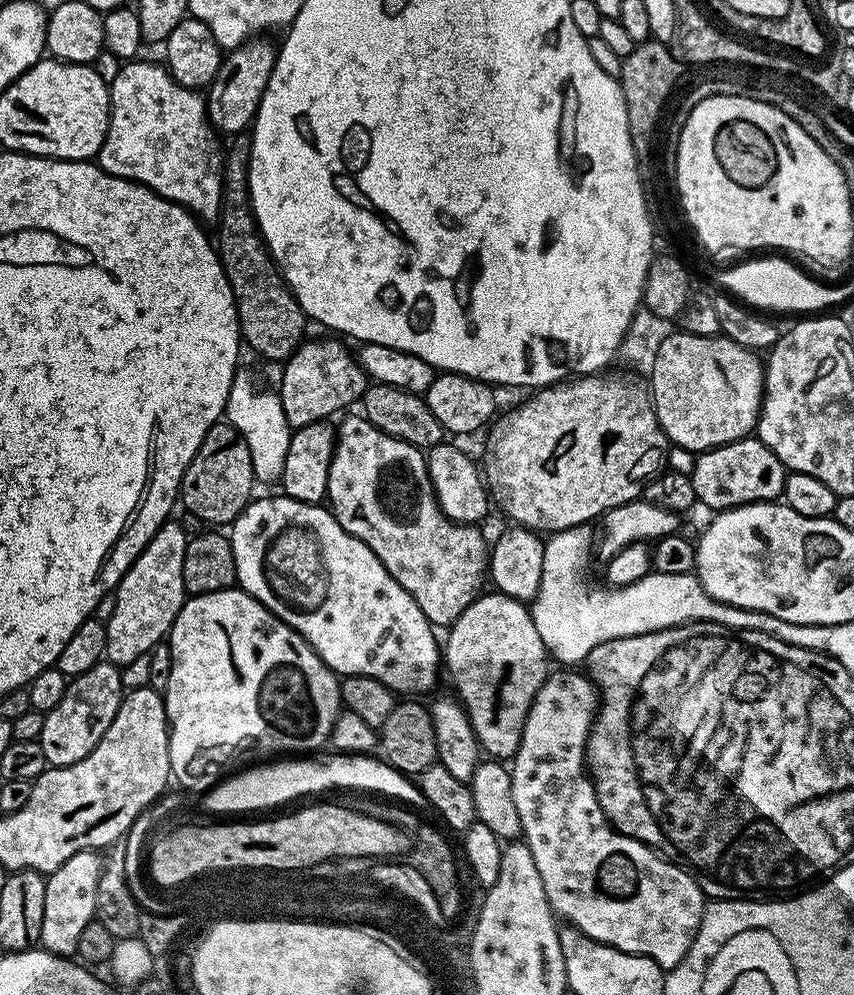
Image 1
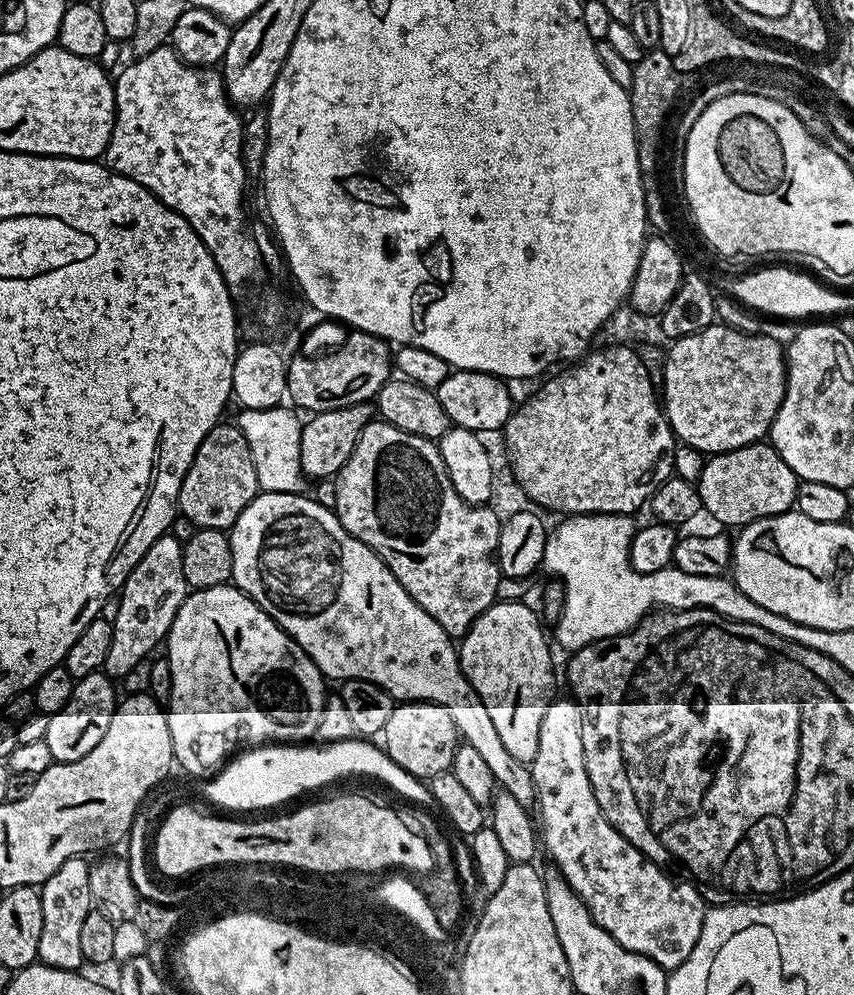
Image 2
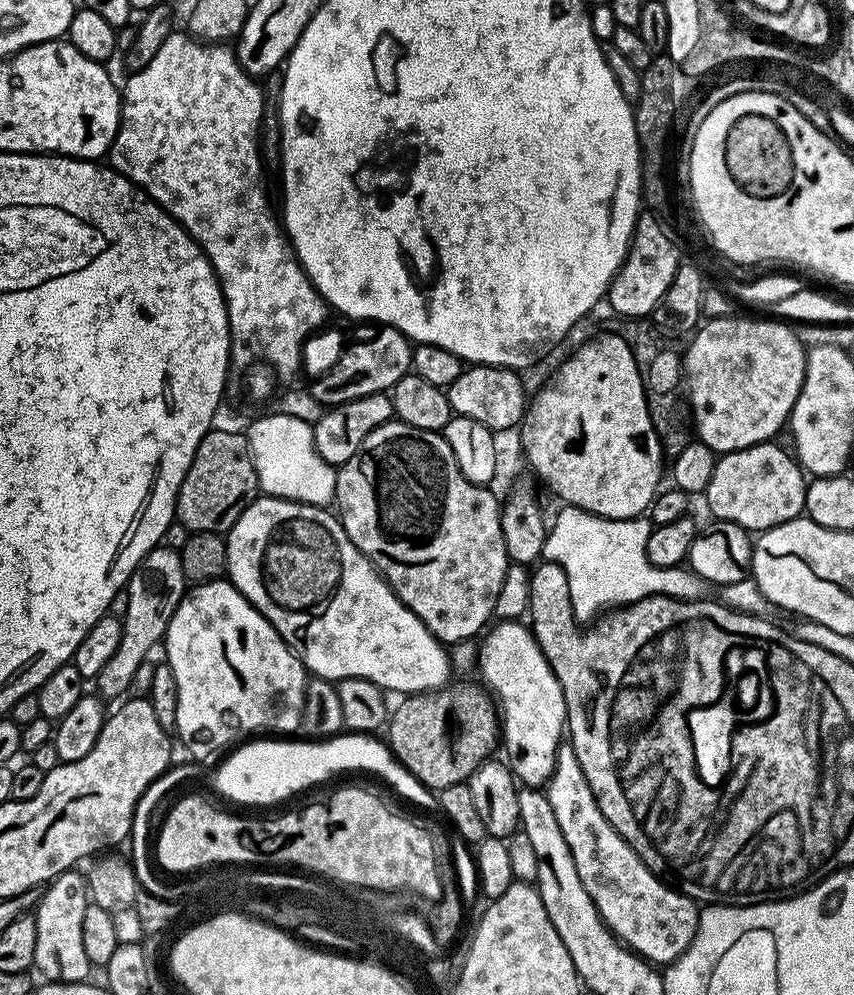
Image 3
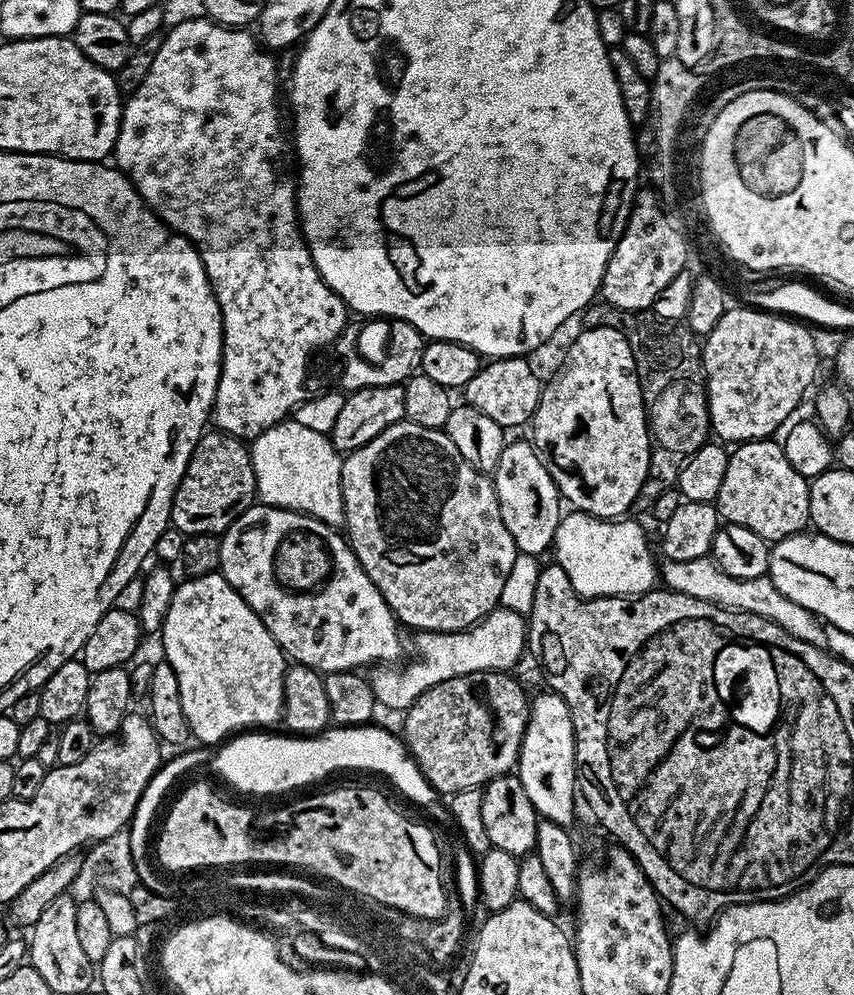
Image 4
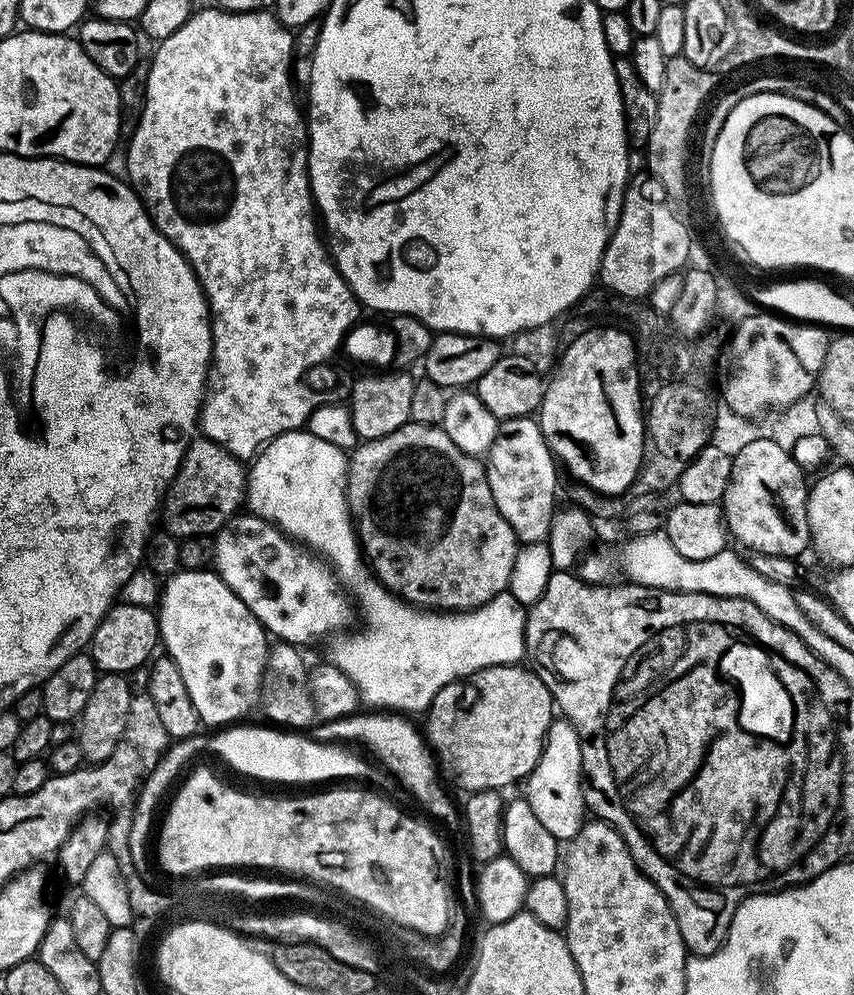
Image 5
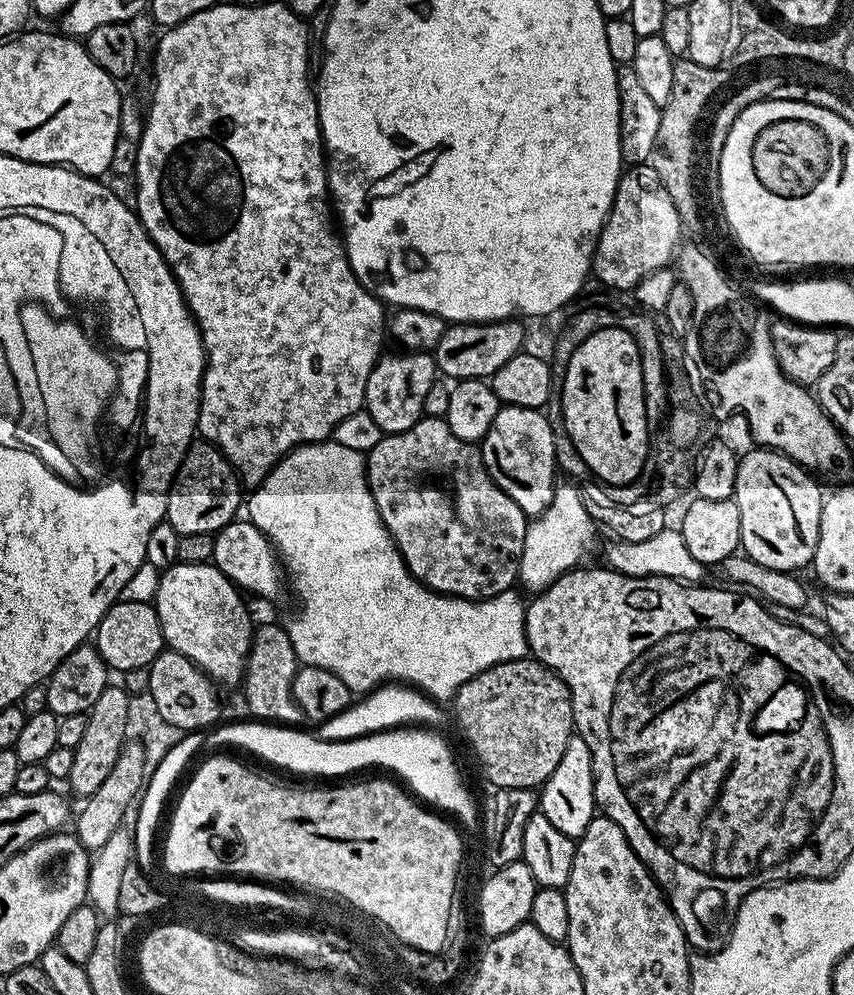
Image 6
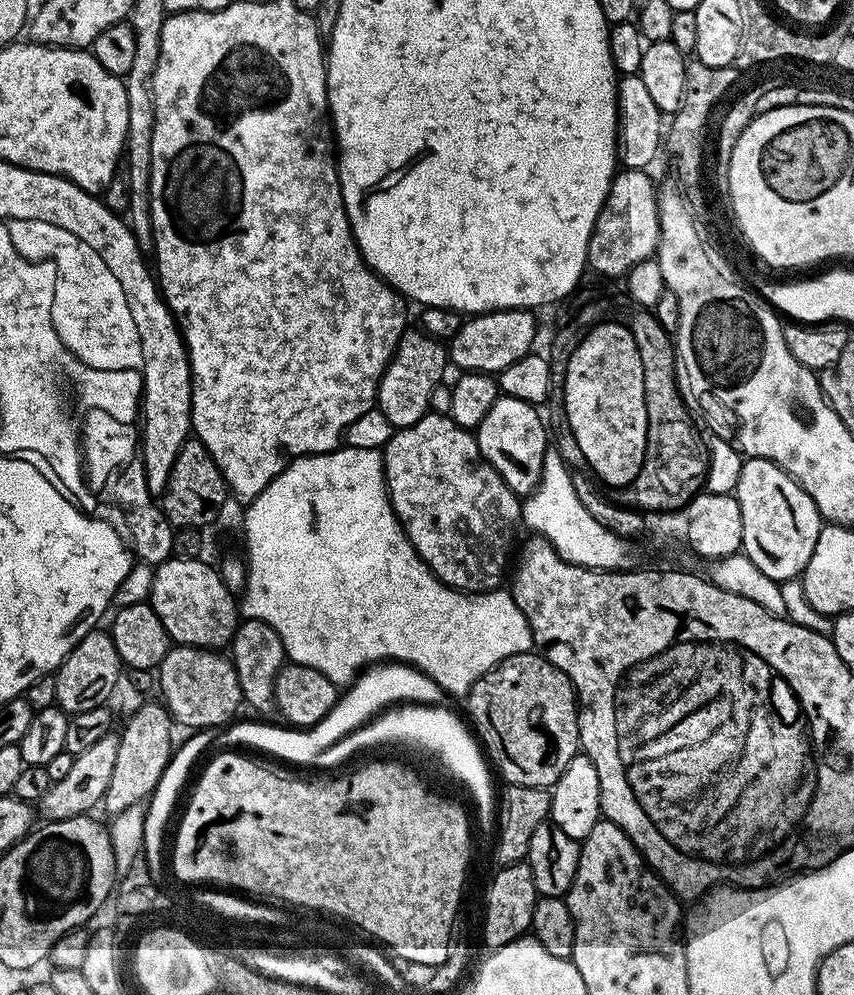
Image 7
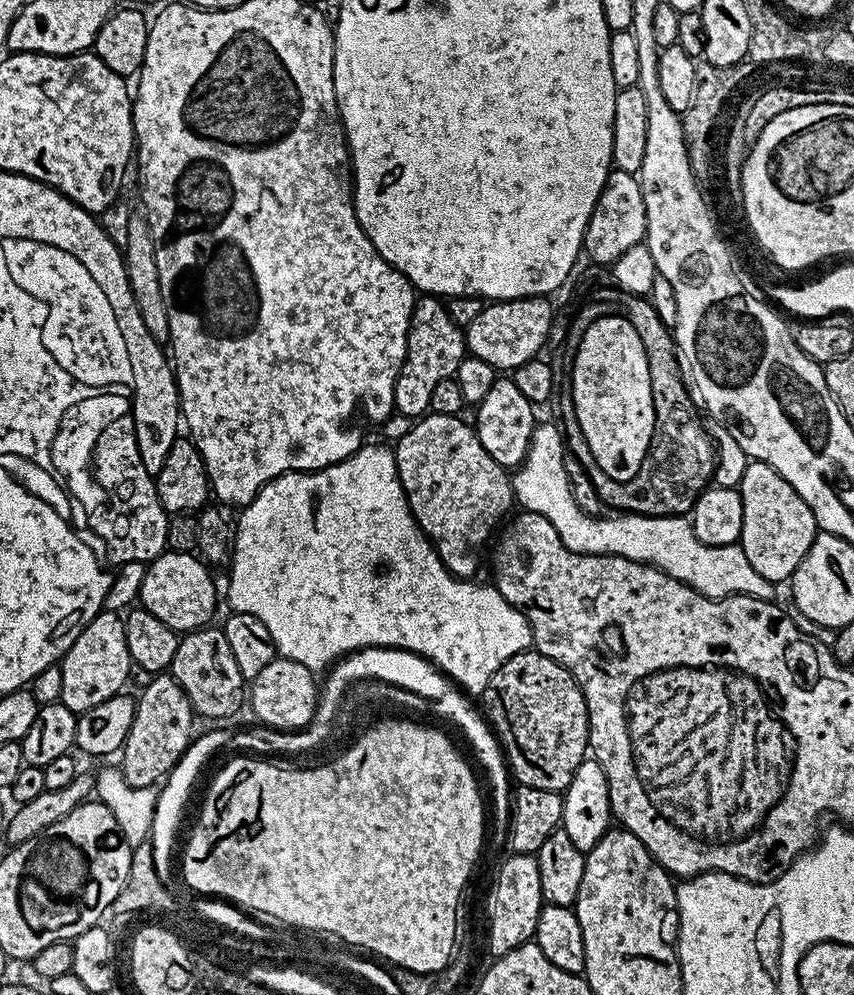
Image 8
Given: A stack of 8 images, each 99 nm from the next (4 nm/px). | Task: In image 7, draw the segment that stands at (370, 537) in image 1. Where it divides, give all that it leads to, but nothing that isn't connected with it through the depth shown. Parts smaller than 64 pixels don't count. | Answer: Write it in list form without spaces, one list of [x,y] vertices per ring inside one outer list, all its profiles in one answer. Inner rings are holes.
[[[429,411],[427,416],[414,422],[414,426],[395,429],[382,453],[392,509],[422,562],[426,562],[441,582],[459,592],[497,591],[508,564],[512,535],[516,532],[516,524],[518,528],[522,520],[522,500],[502,482],[498,470],[486,462],[475,435],[458,426],[451,415],[440,416]]]

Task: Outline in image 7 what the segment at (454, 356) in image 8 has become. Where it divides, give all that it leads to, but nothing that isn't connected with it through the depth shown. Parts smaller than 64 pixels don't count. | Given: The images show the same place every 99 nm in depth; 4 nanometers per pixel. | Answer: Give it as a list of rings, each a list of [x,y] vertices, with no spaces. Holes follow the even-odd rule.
[[[419,330],[405,331],[400,337],[396,353],[380,379],[376,391],[376,408],[380,409],[395,429],[414,426],[423,416],[427,416],[430,409],[430,390],[438,386],[445,379],[444,367],[449,367],[450,352],[441,341],[433,336],[427,336]]]

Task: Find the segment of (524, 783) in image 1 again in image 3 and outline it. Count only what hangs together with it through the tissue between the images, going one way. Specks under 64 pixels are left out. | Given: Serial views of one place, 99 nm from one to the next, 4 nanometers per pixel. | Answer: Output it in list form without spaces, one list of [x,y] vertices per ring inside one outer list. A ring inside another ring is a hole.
[[[561,743],[556,751],[556,765],[546,785],[548,801],[558,818],[558,826],[574,854],[578,878],[594,902],[604,925],[612,935],[637,956],[656,966],[672,964],[690,946],[698,930],[700,908],[697,901],[677,892],[671,884],[656,876],[642,862],[640,855],[606,822],[598,802],[578,766],[571,743]]]

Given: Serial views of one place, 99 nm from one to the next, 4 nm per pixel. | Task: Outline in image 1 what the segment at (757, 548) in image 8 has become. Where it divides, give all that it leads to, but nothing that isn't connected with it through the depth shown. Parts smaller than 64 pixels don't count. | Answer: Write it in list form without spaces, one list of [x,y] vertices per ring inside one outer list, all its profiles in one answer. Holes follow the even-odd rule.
[[[745,438],[699,453],[696,456],[696,465],[691,477],[697,501],[701,505],[705,504],[706,507],[712,508],[711,510],[723,510],[737,508],[743,504],[766,504],[779,501],[784,494],[785,475],[784,463],[760,439]]]

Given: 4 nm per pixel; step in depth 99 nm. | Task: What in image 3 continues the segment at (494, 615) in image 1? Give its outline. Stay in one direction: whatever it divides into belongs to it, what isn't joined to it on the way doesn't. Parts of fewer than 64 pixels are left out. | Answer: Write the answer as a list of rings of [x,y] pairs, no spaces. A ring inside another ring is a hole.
[[[500,624],[491,628],[483,637],[484,645],[481,643],[478,648],[479,679],[498,701],[502,748],[508,751],[506,763],[523,787],[543,789],[552,778],[556,751],[566,736],[568,711],[562,686],[546,662],[536,637],[525,625],[523,628],[520,624]]]

